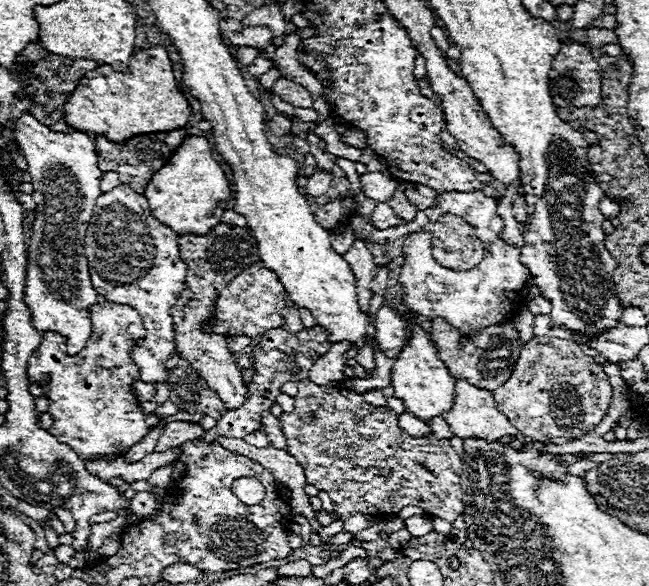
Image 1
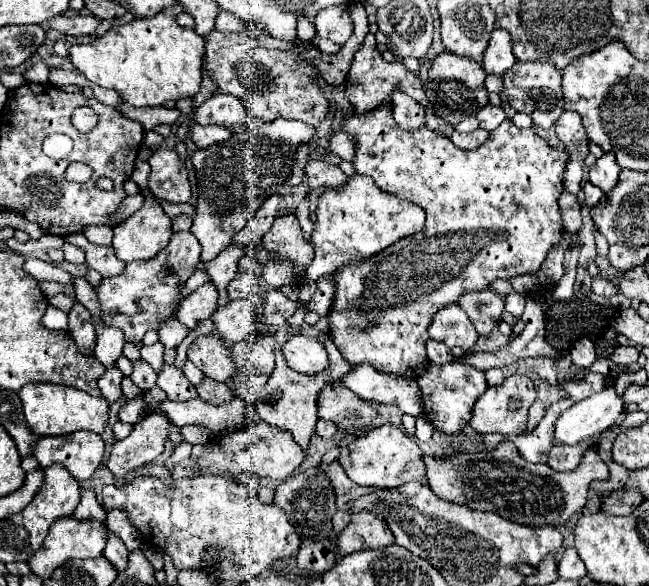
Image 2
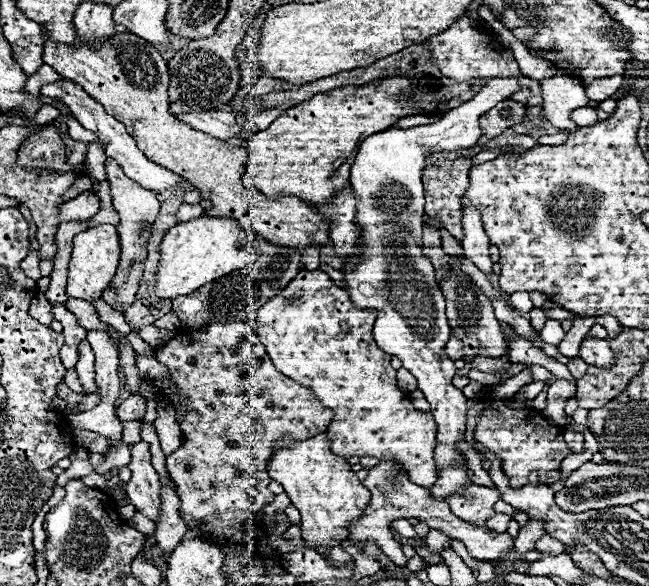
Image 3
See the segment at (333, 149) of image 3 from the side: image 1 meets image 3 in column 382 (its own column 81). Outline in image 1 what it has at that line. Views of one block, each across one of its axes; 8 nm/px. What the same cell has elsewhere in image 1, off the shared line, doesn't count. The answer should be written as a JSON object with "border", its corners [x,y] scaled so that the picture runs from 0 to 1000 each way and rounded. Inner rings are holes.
{"border":[[[234,78],[210,89],[191,123],[179,123],[169,109],[133,123],[99,181],[99,191],[102,212],[114,222],[160,229],[173,242],[191,242],[210,229],[284,218],[296,184],[271,143],[256,82]]]}

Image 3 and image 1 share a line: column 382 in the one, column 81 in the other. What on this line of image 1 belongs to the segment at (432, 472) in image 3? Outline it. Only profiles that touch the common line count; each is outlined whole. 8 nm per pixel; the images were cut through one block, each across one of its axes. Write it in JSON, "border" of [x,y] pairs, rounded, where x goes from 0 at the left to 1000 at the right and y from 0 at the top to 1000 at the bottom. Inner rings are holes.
{"border":[[[160,515],[160,519],[145,519],[139,526],[139,543],[142,543],[145,563],[142,563],[142,573],[133,594],[123,604],[105,608],[102,580],[89,570],[71,567],[68,584],[62,587],[62,597],[55,597],[52,611],[46,611],[43,618],[46,652],[68,648],[65,666],[77,679],[74,703],[83,713],[83,724],[74,730],[74,737],[80,737],[92,754],[111,761],[111,768],[117,768],[117,775],[126,785],[142,785],[142,782],[173,778],[173,775],[188,778],[203,758],[213,758],[231,737],[231,727],[222,720],[216,686],[203,672],[203,659],[200,659],[206,648],[216,645],[213,625],[200,611],[200,601],[210,580],[222,577],[222,556],[219,556],[216,539],[197,519]]]}

